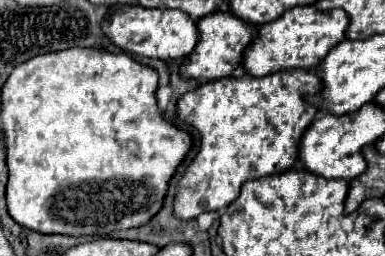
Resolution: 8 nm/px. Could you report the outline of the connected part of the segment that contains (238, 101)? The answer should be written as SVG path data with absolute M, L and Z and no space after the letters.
M281 70L261 78L249 74L243 74L239 78L227 76L205 82L199 88L183 94L177 100L177 118L179 122L185 122L197 130L199 150L177 182L173 214L181 220L193 220L203 212L221 210L237 198L243 182L289 170L297 162L297 138L301 138L305 128L317 114L317 108L303 102L303 98L307 94L317 94L319 90L321 80L317 74L311 74L307 70Z

